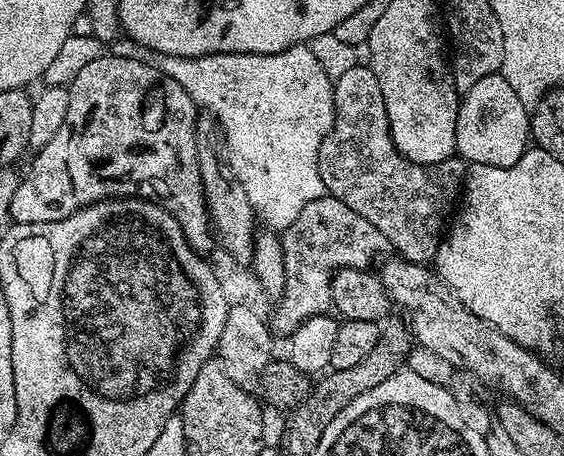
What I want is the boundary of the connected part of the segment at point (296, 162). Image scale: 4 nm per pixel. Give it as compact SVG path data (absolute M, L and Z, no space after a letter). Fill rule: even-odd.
M307 44L290 46L281 52L273 52L272 54L210 54L201 57L173 57L168 54L160 54L156 57L155 65L171 79L177 81L177 84L181 84L181 88L185 88L185 92L189 92L189 96L195 101L196 107L213 115L221 124L227 145L227 163L233 168L233 176L237 176L237 180L241 180L241 188L245 188L248 196L250 194L265 194L265 188L285 186L285 170L297 170L303 162L309 162L305 158L311 156L311 150L321 148L325 136L331 131L335 123L335 87L333 80L329 76L325 76L325 68L321 68L321 64L317 64L317 56L313 56L311 47Z

